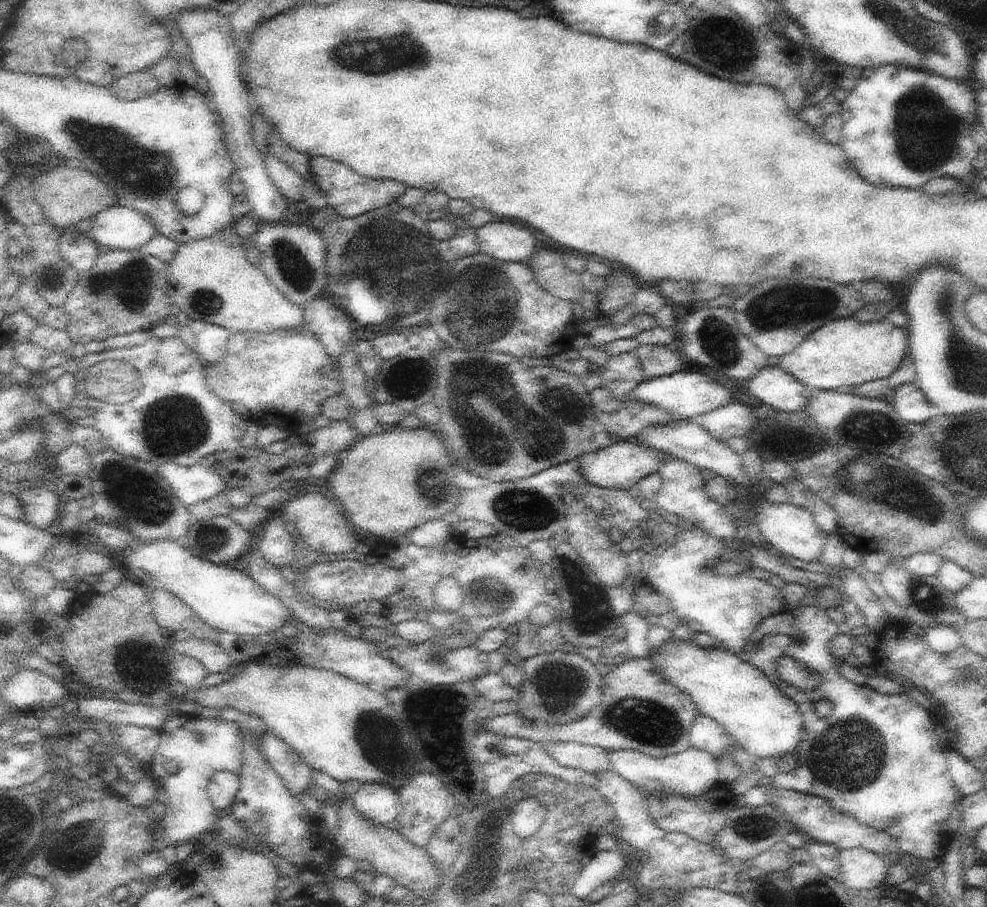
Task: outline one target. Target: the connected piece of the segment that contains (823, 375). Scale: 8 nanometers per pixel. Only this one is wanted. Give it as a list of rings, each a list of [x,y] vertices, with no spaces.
[[[852,316],[831,320],[812,331],[800,346],[779,358],[779,365],[812,392],[833,390],[850,393],[852,389],[860,388],[867,382],[892,376],[908,351],[908,330],[895,326],[887,317],[879,321],[860,322]]]

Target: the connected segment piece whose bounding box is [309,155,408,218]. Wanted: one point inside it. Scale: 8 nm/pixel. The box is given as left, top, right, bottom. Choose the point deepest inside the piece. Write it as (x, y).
(350, 194)

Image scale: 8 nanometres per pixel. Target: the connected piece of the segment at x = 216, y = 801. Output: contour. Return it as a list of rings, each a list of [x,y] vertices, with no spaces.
[[[220,771],[212,776],[207,791],[217,813],[230,810],[240,787],[240,775],[235,772]]]

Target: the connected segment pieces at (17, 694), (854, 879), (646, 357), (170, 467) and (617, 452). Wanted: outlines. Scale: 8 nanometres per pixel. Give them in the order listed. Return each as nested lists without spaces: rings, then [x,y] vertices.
[[[28,667],[16,671],[4,683],[2,694],[16,711],[24,712],[40,712],[67,702],[67,690],[60,681]]]
[[[864,847],[839,851],[844,886],[854,891],[869,891],[884,884],[893,862]]]
[[[641,344],[634,352],[642,368],[647,372],[646,381],[671,375],[681,370],[682,360],[680,355],[667,346]]]
[[[164,463],[158,466],[158,471],[188,508],[227,489],[227,482],[217,470],[200,463],[189,467],[178,463]]]
[[[631,440],[629,442],[620,441],[610,447],[599,449],[597,452],[588,450],[578,460],[580,472],[590,483],[604,488],[620,490],[632,488],[649,474],[658,473],[663,465],[663,458],[668,459],[669,456],[650,445],[641,445]]]

